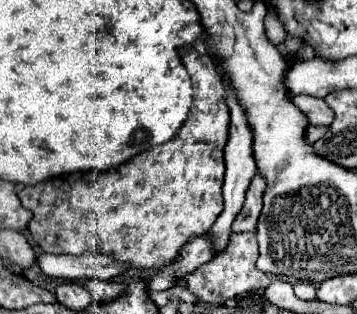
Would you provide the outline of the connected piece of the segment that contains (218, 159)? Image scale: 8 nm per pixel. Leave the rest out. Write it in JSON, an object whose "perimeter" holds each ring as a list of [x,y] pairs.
{"perimeter":[[[202,44],[182,46],[180,58],[192,78],[194,100],[188,118],[172,140],[160,144],[158,148],[144,150],[140,152],[140,156],[134,156],[132,160],[112,170],[60,176],[18,190],[22,206],[34,214],[28,230],[34,242],[42,246],[44,252],[72,256],[80,256],[84,252],[100,252],[106,256],[114,256],[120,262],[128,262],[134,268],[164,268],[176,260],[186,242],[190,242],[194,236],[206,234],[216,222],[216,216],[220,216],[222,212],[224,144],[228,142],[230,128],[228,106],[224,104],[224,82]]]}

